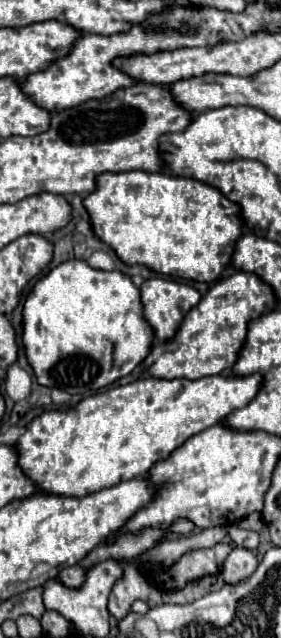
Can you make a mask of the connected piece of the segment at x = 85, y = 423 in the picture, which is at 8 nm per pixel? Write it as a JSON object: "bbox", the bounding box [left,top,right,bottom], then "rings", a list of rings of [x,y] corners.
{"bbox":[16,373,264,497],"rings":[[[220,373],[200,379],[156,379],[146,377],[128,385],[110,387],[104,393],[82,399],[68,411],[46,411],[36,417],[26,433],[16,441],[20,453],[20,467],[36,485],[46,493],[84,497],[88,493],[130,481],[132,477],[146,475],[158,461],[170,457],[190,437],[220,423],[232,411],[246,407],[260,391],[264,377],[260,373],[234,375]]]}

